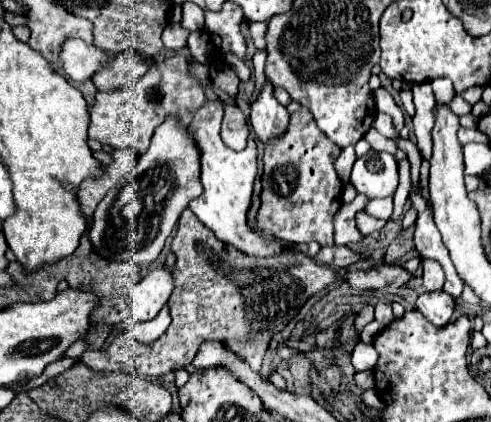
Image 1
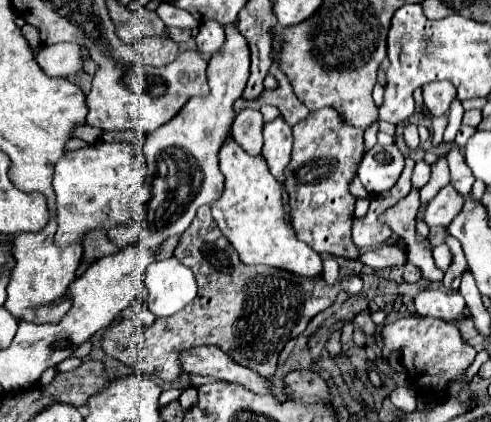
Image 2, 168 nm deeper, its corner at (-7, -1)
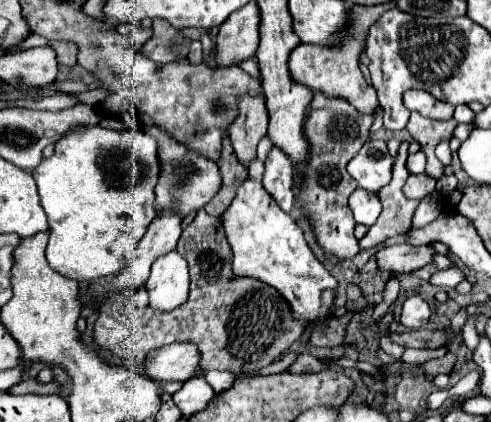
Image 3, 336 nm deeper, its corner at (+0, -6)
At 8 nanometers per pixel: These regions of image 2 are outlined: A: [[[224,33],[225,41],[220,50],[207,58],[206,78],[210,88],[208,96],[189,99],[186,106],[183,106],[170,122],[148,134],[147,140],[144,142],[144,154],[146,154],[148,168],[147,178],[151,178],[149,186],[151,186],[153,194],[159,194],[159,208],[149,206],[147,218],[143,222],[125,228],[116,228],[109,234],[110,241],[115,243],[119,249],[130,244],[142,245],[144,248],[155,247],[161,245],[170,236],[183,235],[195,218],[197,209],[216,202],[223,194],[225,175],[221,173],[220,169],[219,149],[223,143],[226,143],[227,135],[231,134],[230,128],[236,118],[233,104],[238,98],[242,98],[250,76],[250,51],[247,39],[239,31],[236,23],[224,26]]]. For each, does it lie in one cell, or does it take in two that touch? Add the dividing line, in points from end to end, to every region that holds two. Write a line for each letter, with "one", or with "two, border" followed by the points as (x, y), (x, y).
A: one

